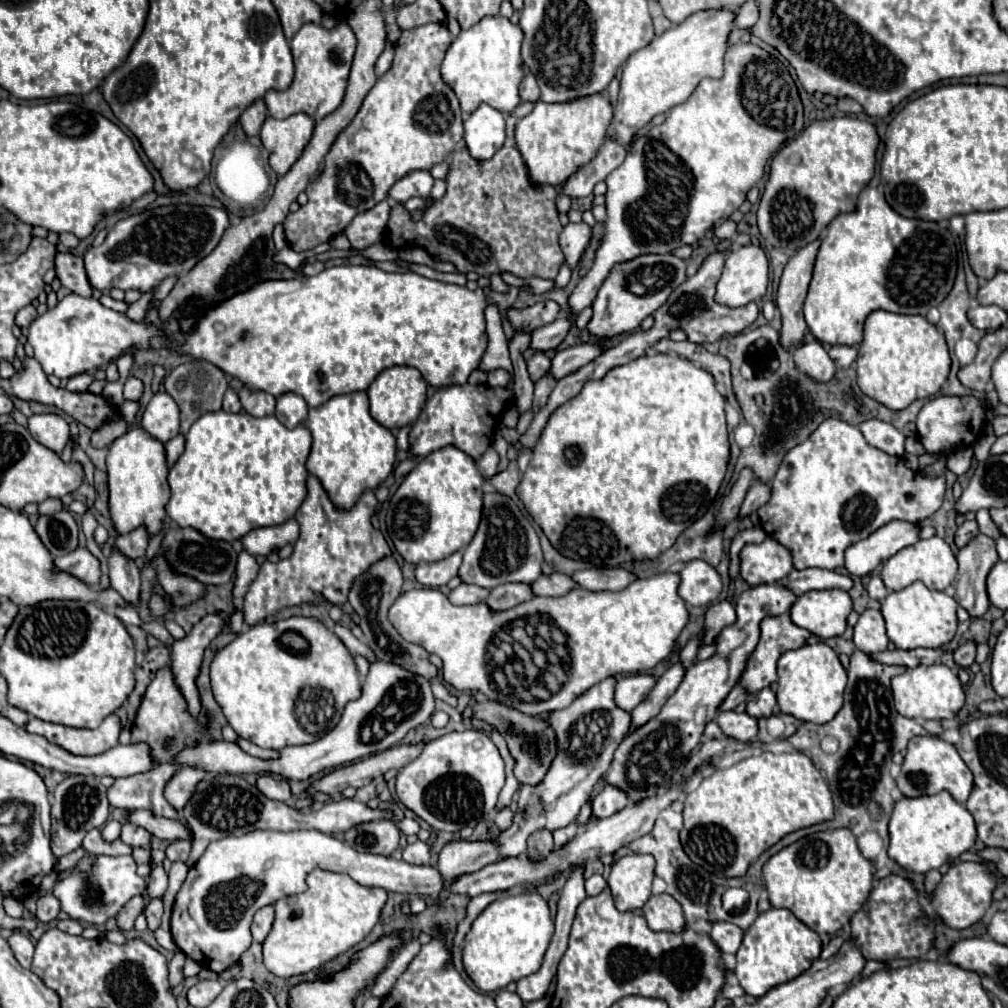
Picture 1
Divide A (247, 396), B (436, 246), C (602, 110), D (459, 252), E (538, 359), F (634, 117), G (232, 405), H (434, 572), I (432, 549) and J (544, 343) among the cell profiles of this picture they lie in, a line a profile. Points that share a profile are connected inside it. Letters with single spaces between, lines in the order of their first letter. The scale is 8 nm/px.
A
B D
C
E
F
G
H
I
J

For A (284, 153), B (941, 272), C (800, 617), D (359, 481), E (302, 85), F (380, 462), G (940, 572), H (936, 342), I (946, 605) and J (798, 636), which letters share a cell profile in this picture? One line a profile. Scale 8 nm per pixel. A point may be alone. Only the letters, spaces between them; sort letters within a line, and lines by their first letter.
A
B
C
D F
E
G
H
I
J

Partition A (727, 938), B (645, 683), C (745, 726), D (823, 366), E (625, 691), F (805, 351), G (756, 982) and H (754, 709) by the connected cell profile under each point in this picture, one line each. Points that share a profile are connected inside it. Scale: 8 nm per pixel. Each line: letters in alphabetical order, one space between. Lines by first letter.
A
B E
C
D F
G
H

